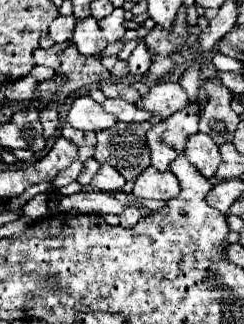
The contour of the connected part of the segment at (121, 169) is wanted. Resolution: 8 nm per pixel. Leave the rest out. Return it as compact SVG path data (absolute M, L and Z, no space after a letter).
M117 122L109 130L97 132L95 160L109 162L125 180L135 180L149 166L149 146L145 132L149 122Z

